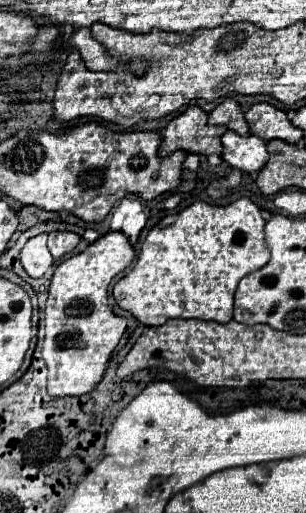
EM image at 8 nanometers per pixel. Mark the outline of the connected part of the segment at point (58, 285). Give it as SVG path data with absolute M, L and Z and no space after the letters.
M108 232L90 244L84 252L64 260L52 276L48 304L46 304L46 338L42 346L42 356L48 368L48 394L52 398L64 396L82 396L96 388L106 372L112 350L118 346L124 330L126 318L118 318L108 306L108 286L114 276L126 270L134 262L134 248L122 232Z

